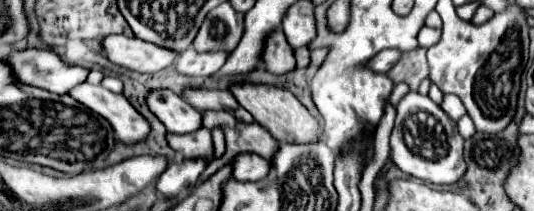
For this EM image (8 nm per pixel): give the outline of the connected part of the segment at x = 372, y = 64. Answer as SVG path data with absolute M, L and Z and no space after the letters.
M385 49L385 51L377 53L377 55L369 61L369 69L373 69L375 73L387 73L389 67L393 67L393 63L397 63L399 57L401 57L401 51Z

